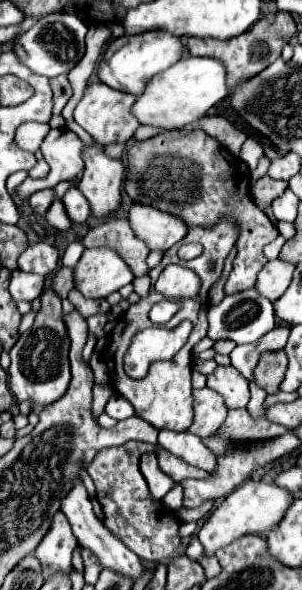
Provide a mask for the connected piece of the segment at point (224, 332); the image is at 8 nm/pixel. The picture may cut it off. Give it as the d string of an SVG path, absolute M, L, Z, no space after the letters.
M254 288L226 296L218 306L208 308L208 338L212 340L234 340L236 344L248 344L262 338L266 332L270 332L274 322L274 308L272 302L260 296Z

